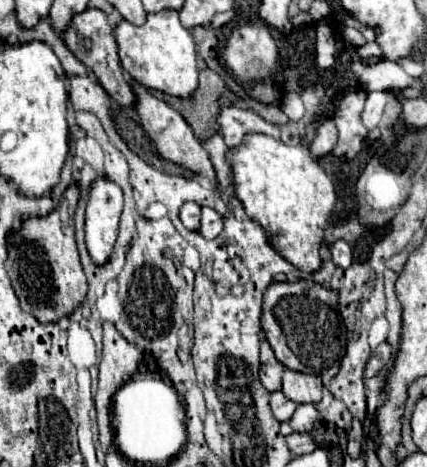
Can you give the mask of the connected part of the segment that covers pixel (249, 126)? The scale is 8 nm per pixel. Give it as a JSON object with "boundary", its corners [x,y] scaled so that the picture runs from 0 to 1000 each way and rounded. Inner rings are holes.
{"boundary":[[[555,225],[527,229],[513,242],[508,259],[518,268],[518,285],[536,319],[564,315],[574,289],[588,289],[588,285],[616,285],[653,298],[653,272],[639,263],[625,263],[616,251],[607,251],[588,233],[564,233]]]}

